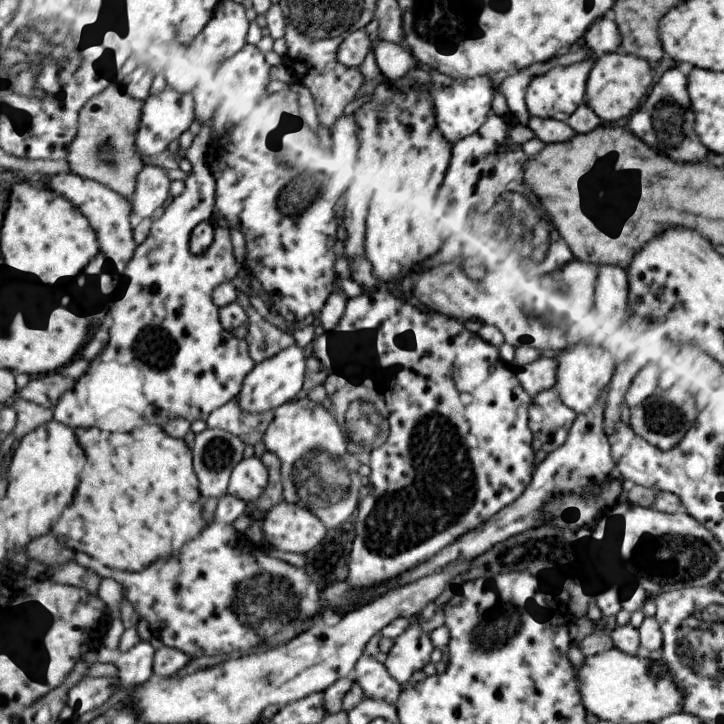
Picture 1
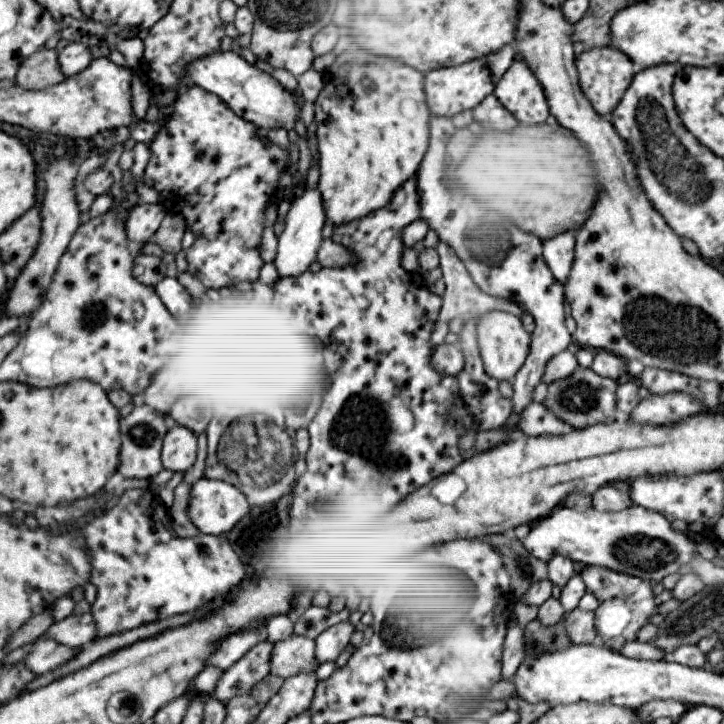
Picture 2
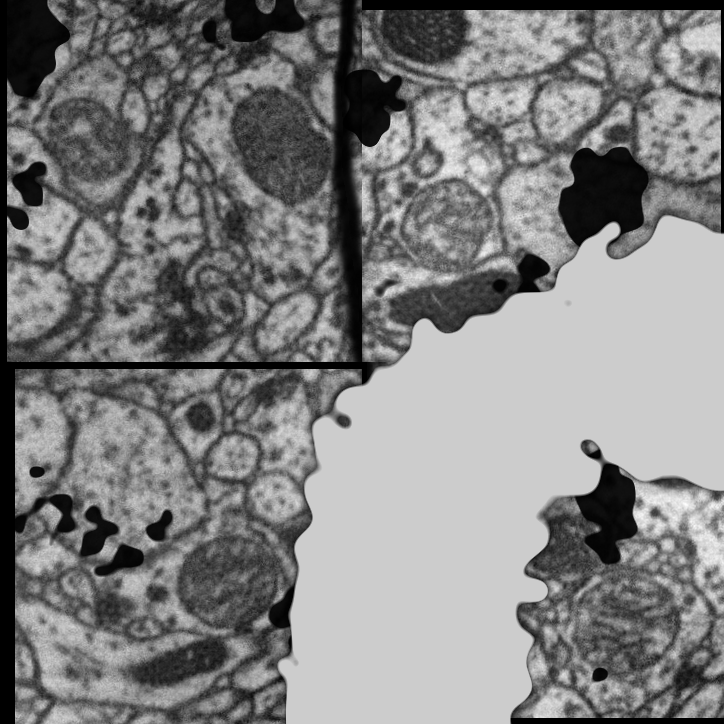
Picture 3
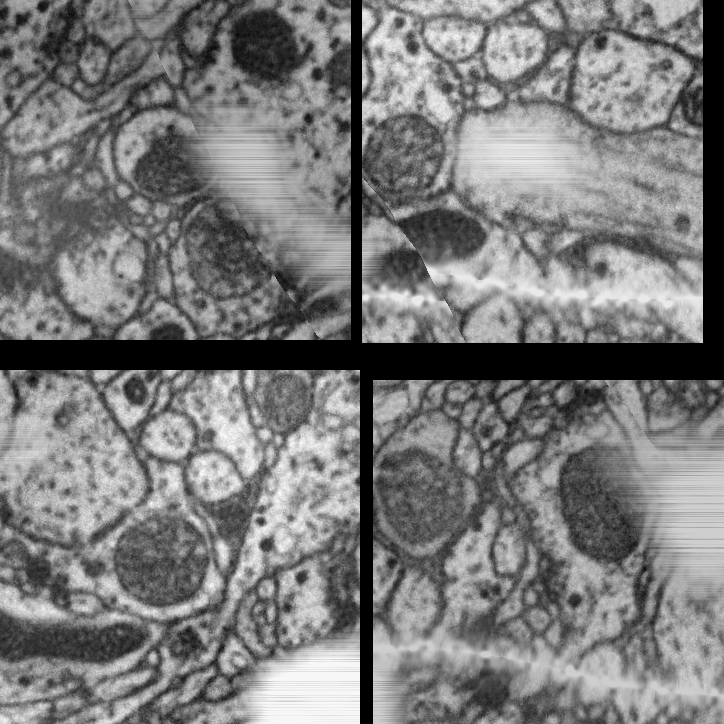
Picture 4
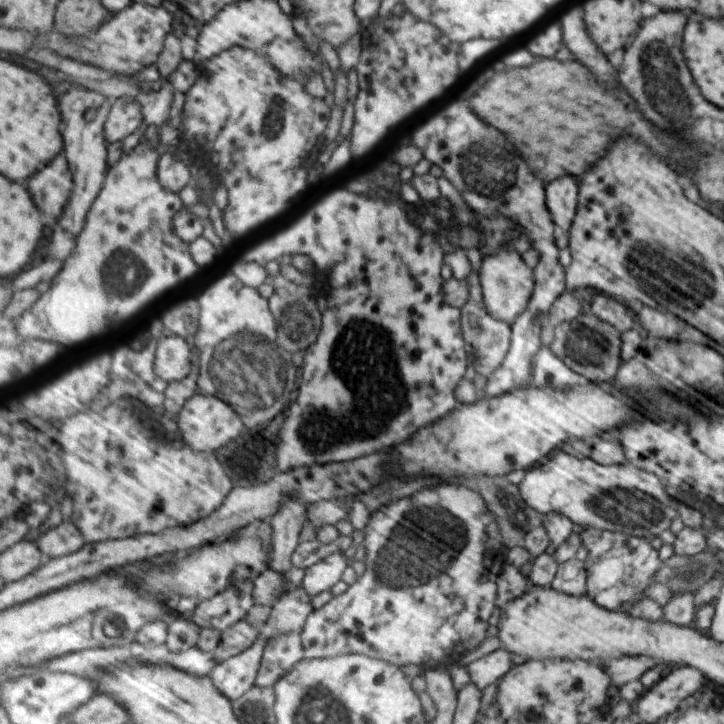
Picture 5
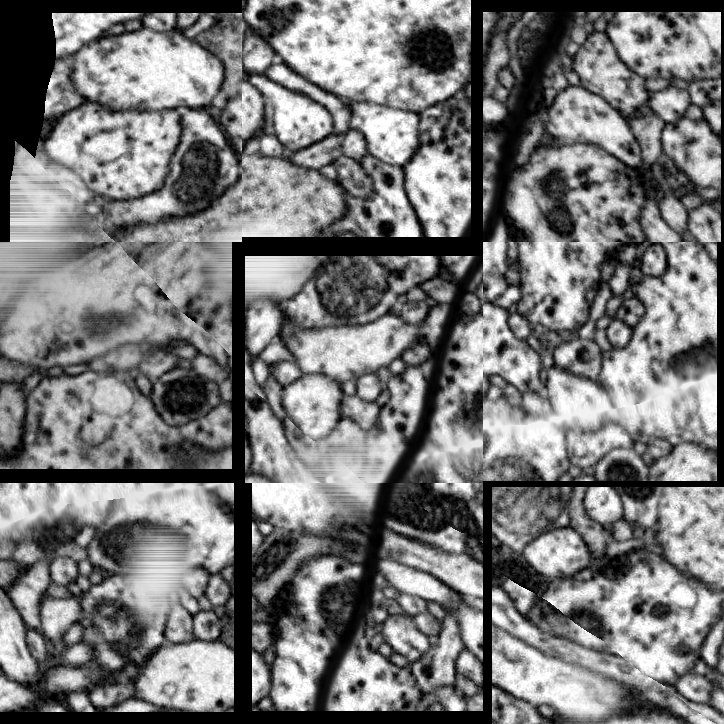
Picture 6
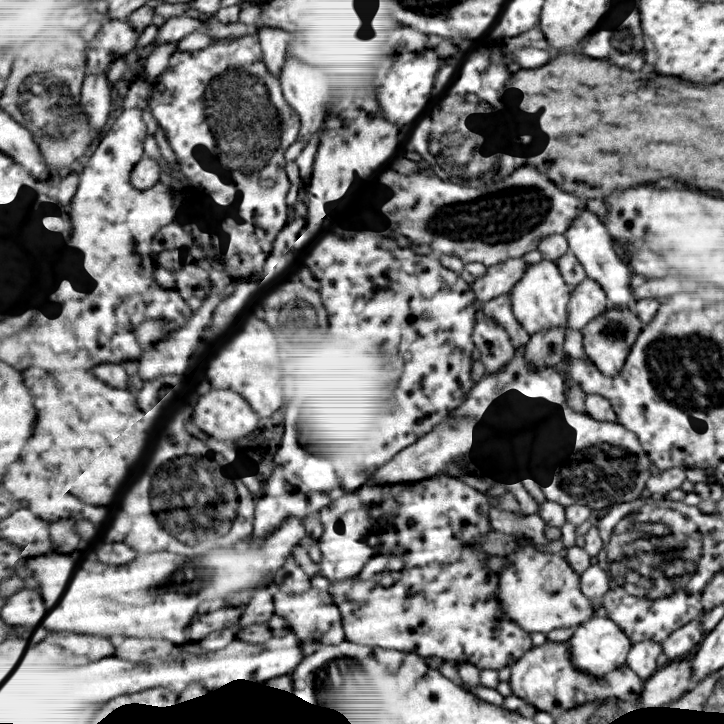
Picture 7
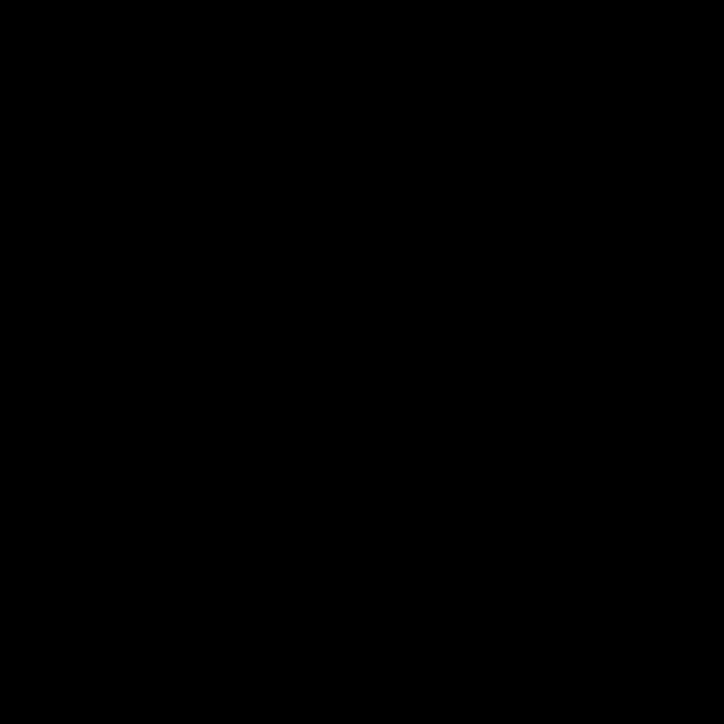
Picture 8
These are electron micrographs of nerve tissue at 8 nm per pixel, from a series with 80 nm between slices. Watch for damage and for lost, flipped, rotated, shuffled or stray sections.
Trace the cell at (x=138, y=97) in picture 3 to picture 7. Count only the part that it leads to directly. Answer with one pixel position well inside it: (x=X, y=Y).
(x=97, y=98)

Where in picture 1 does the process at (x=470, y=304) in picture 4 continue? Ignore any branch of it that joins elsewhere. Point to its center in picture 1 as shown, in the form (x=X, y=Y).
(x=540, y=376)

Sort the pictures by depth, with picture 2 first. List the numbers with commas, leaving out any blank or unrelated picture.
2, 5, 6, 1, 7, 3, 4

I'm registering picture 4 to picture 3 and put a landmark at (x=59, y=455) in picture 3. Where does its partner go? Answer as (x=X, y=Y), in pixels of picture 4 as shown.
(x=0, y=424)

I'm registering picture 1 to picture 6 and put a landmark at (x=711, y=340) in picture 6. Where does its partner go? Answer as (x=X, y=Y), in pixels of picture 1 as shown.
(x=142, y=323)

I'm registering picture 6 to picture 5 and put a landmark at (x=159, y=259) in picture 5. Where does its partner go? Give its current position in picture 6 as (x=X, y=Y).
(x=664, y=349)

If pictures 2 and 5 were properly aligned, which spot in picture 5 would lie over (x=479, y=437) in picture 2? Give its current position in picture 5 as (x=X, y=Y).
(x=478, y=378)

